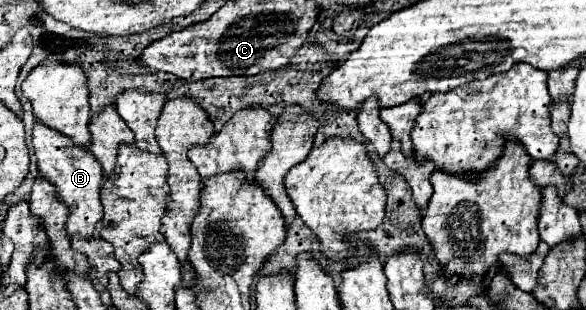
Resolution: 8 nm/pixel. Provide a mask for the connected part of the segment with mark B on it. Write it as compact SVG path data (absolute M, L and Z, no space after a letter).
M35 124L33 128L33 148L37 156L37 166L41 178L45 178L49 184L55 186L57 198L69 208L69 216L65 222L67 236L81 236L91 238L99 220L103 218L103 206L99 202L99 190L103 182L103 170L95 156L85 150L77 148L67 136L59 134L57 130L51 130L43 124Z

